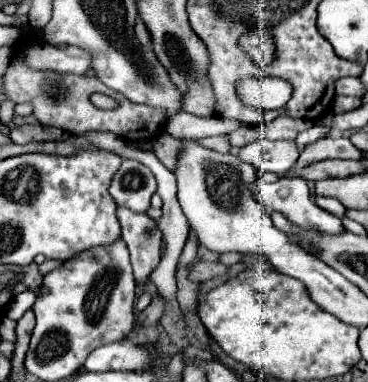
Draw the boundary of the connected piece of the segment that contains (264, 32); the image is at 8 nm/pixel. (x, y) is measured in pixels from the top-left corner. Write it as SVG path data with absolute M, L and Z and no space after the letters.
M253 28L239 38L239 48L261 68L267 68L275 60L273 36L267 28Z

